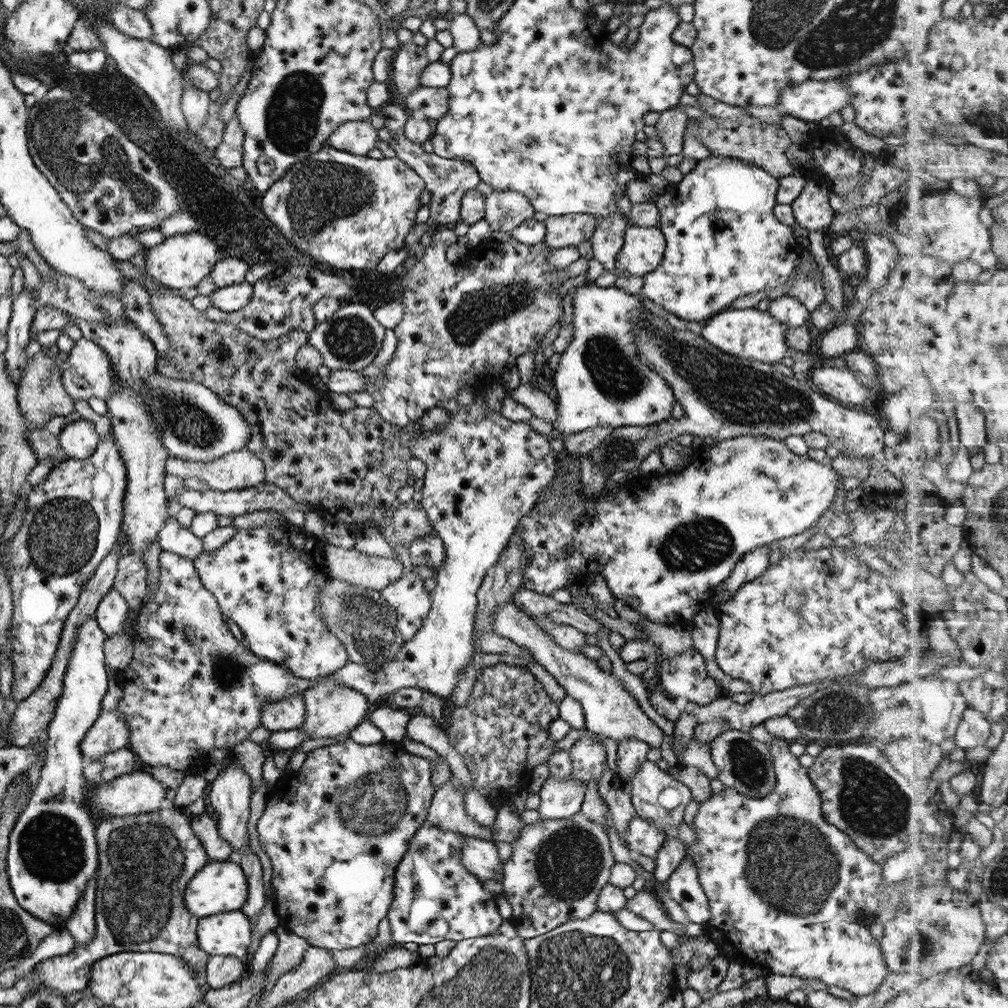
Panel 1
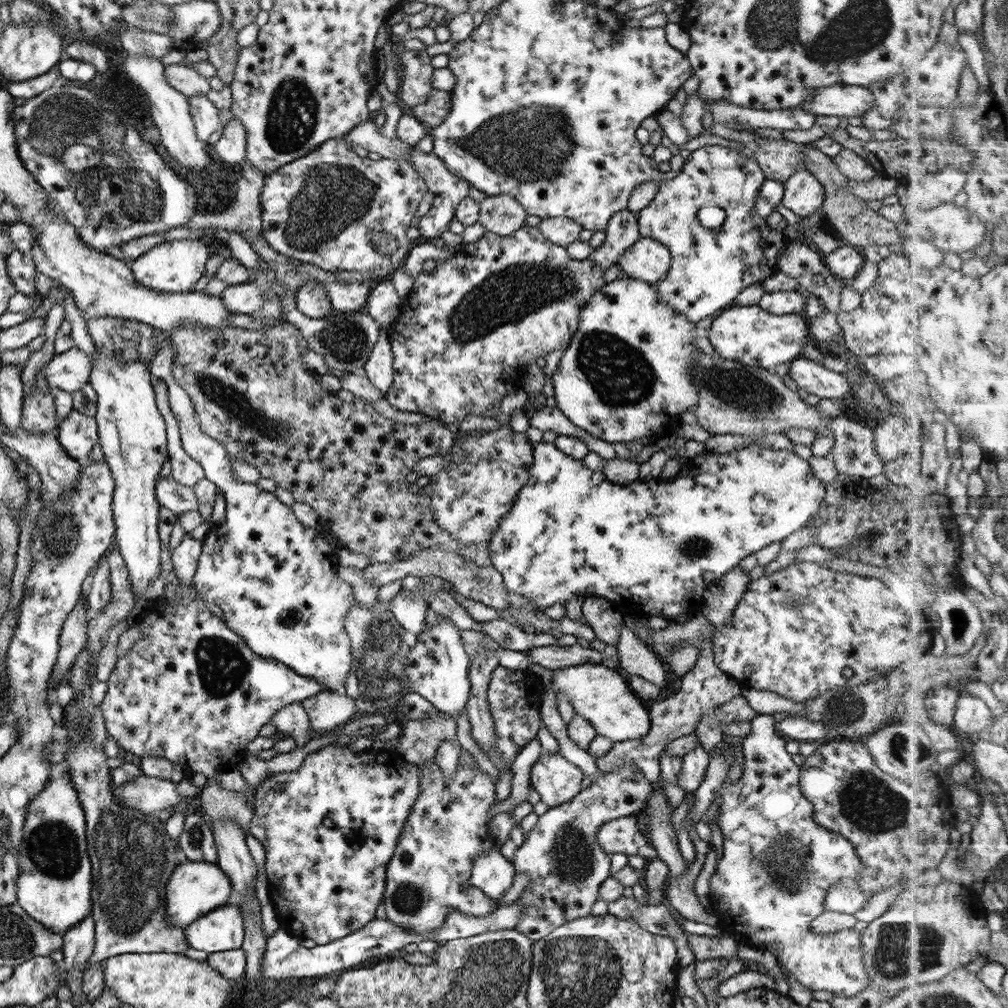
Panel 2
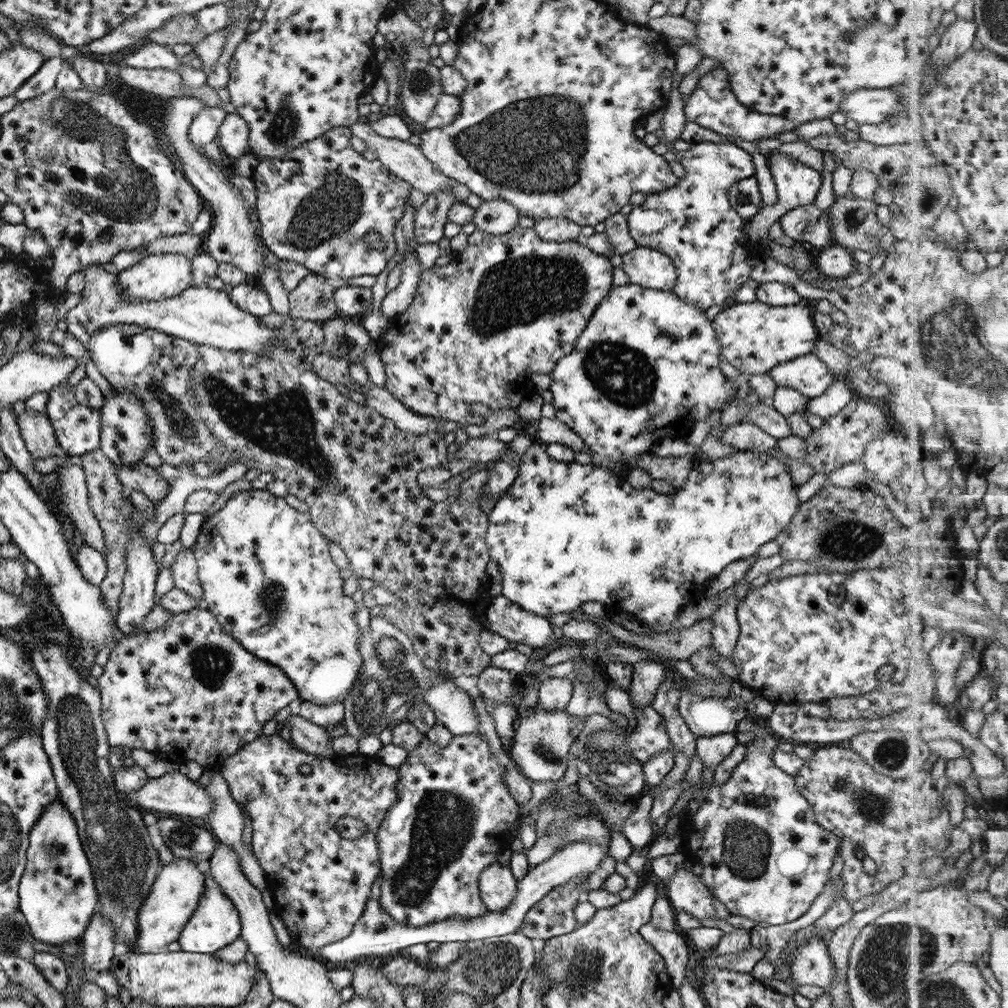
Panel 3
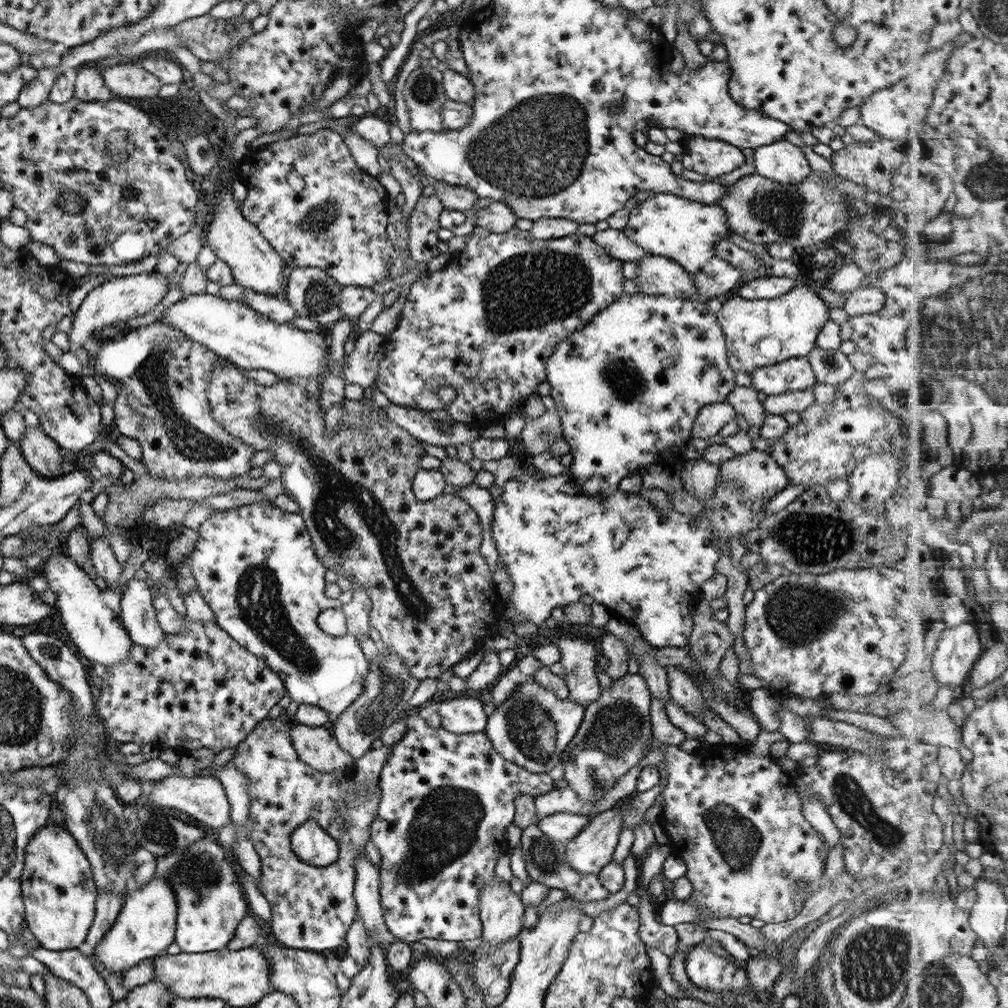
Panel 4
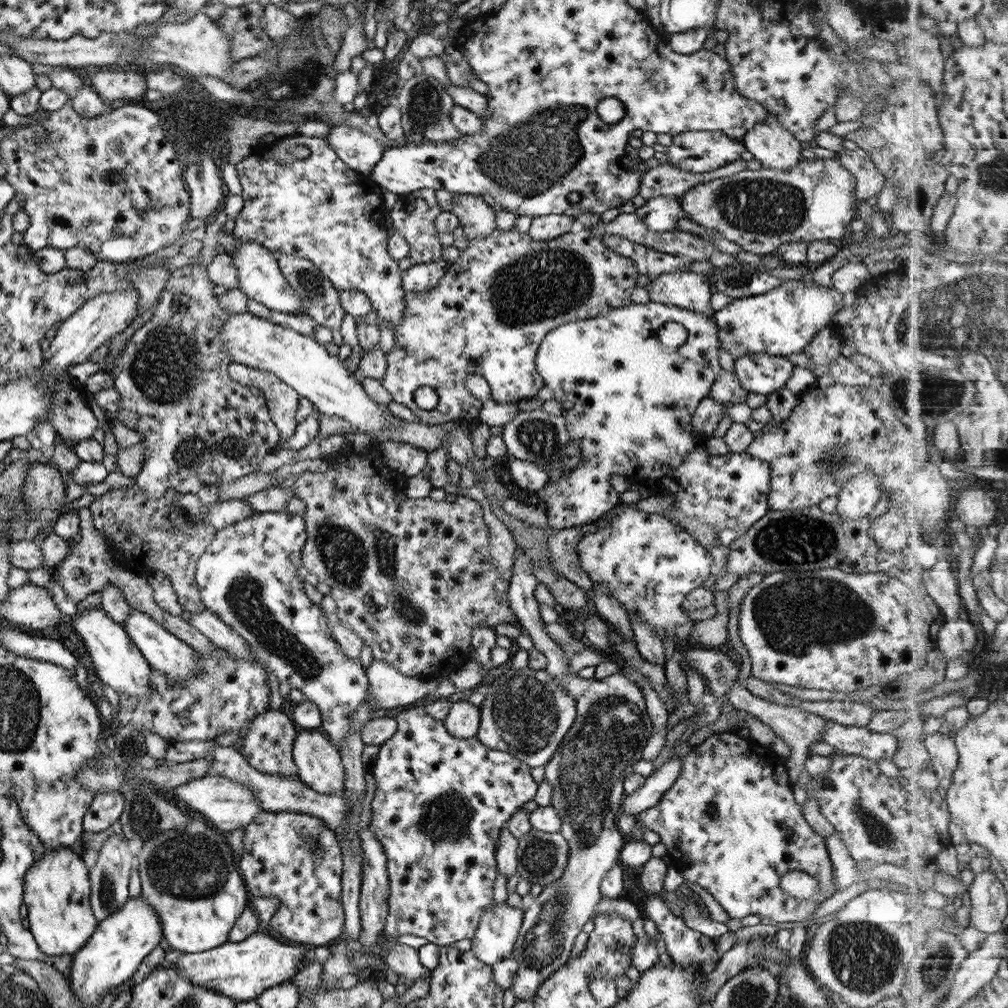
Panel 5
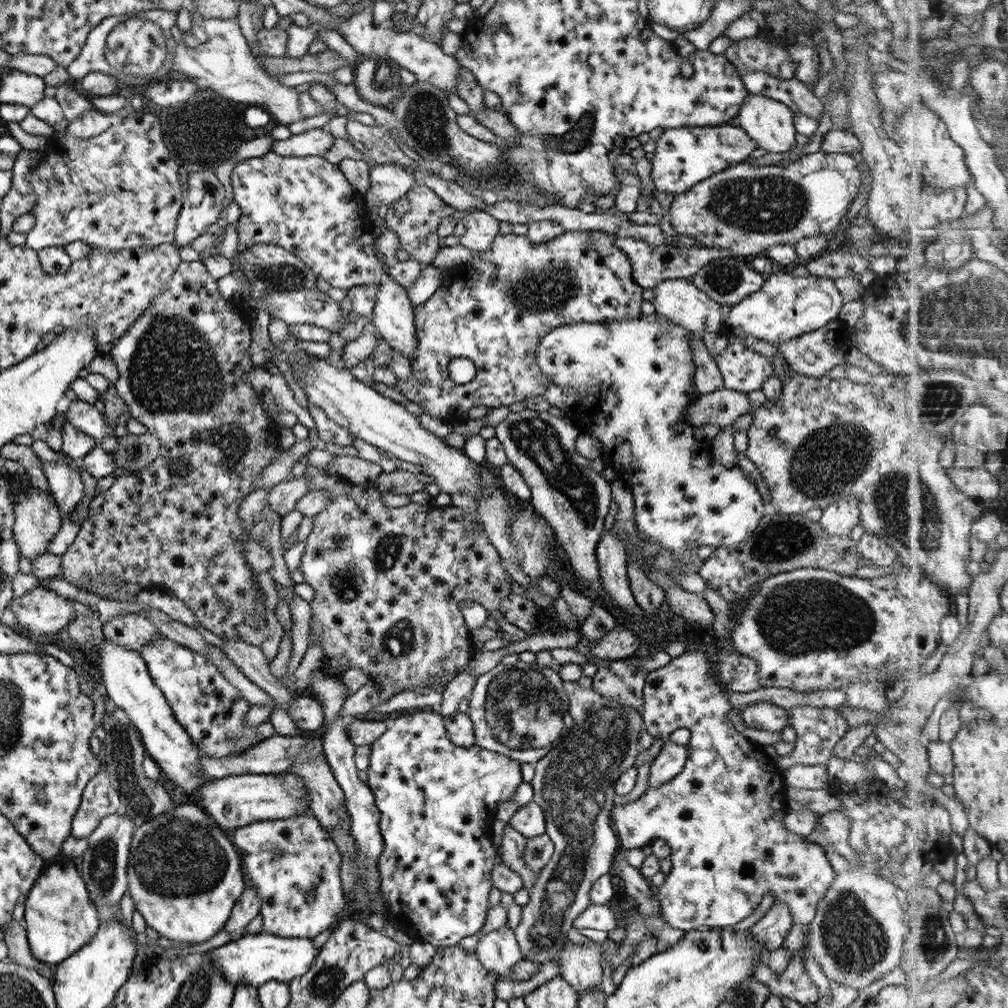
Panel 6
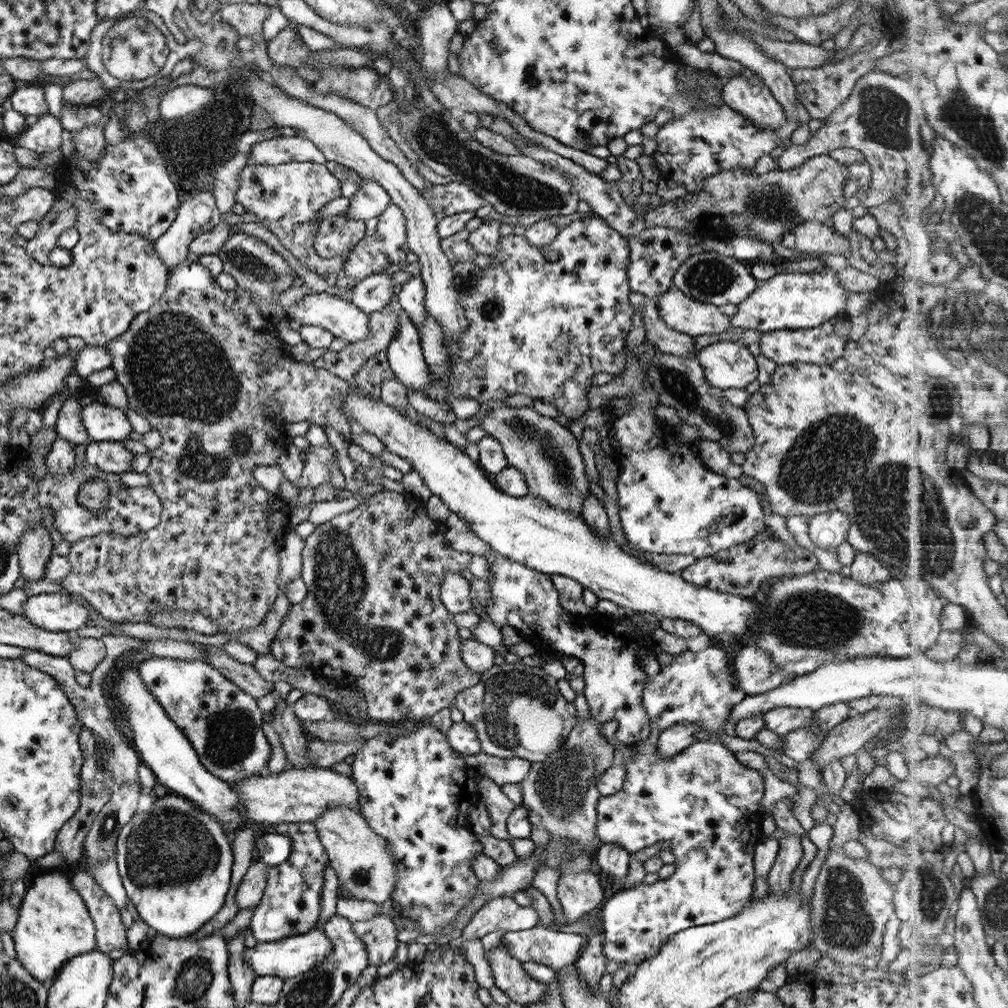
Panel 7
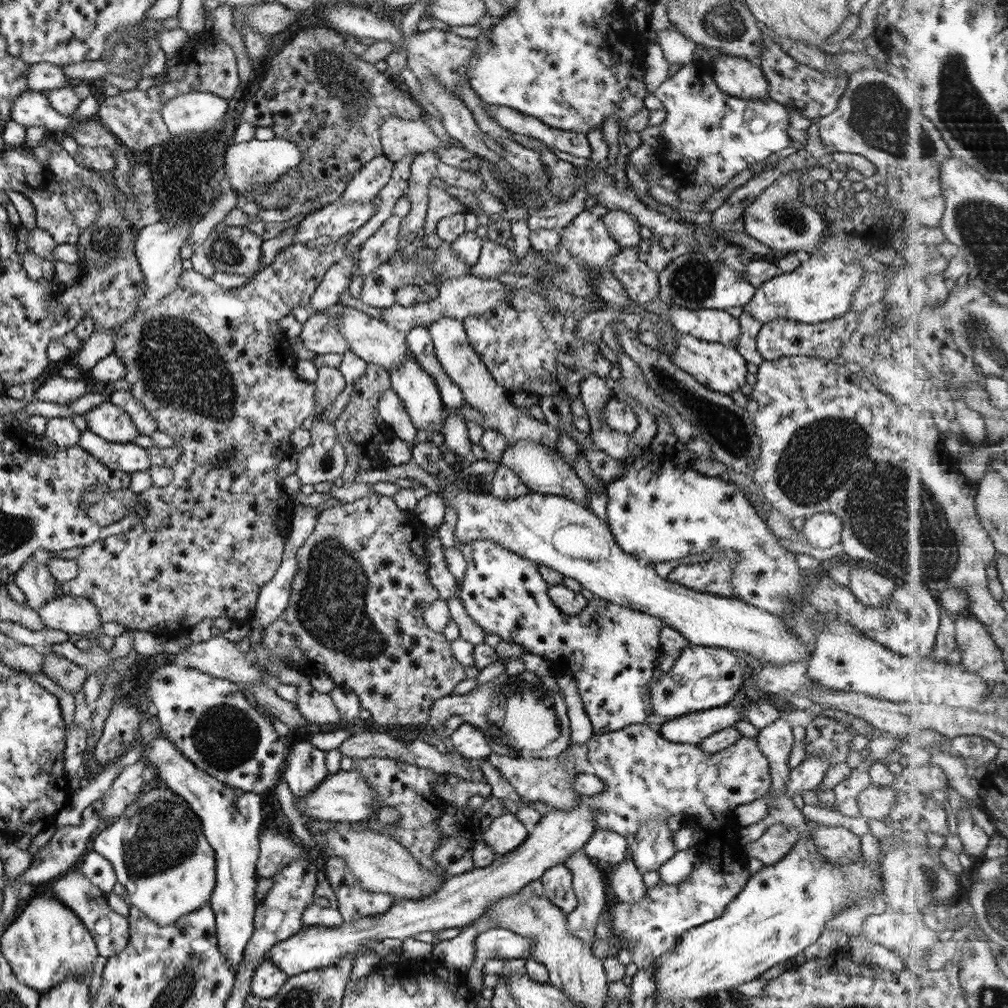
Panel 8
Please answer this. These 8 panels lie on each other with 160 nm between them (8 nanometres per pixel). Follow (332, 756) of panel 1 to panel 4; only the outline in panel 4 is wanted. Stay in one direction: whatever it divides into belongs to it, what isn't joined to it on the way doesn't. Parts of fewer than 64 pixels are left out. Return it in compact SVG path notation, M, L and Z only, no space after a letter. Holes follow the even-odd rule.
M267 716L260 720L235 747L230 763L247 778L249 807L245 821L246 835L260 860L261 883L257 888L271 909L271 918L266 927L269 936L283 947L319 953L344 945L344 936L356 913L356 902L352 895L357 876L354 860L364 855L364 844L381 793L375 782L371 787L374 793L367 801L355 803L353 809L347 809L345 804L353 800L352 792L355 789L354 764L347 769L329 773L307 767L299 761L288 740L290 725L279 717L271 719ZM339 816L347 828L335 836L339 854L334 863L319 868L305 864L293 854L290 834L297 826L313 820L331 836L331 822Z

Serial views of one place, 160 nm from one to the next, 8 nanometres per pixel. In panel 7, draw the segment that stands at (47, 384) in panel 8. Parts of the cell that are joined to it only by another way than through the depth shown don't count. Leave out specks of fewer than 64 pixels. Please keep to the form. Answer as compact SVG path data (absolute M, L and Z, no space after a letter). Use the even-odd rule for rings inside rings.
M71 396L63 398L56 416L56 425L53 428L57 435L72 442L74 446L83 444L87 438L87 433L79 414L81 413L82 403L83 400L80 396L77 399L71 398Z

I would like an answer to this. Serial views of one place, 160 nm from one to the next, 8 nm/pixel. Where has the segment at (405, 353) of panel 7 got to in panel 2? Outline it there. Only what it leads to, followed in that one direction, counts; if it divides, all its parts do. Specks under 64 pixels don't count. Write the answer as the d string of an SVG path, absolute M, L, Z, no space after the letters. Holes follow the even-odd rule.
M329 139L305 156L262 177L258 196L262 237L275 252L329 273L369 271L374 277L389 277L403 264L408 254L409 239L405 237L405 230L413 220L421 196L426 192L428 188L424 180L414 171L409 160L361 158L351 151L345 139ZM377 232L387 232L397 240L397 248L392 255L379 254L375 250L371 236Z

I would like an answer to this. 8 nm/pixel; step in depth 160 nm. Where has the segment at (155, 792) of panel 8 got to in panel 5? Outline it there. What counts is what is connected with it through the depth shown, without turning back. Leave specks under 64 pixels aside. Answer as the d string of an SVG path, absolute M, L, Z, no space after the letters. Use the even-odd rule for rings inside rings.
M190 818L182 827L160 831L142 842L137 854L140 897L157 915L162 937L167 940L171 949L182 953L196 953L211 950L227 941L229 930L250 900L236 861L221 834L203 818Z

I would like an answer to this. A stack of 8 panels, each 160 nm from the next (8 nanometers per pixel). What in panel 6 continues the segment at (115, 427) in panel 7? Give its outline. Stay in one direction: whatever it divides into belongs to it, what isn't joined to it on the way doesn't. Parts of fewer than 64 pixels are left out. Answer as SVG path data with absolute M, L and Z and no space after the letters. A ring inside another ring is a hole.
M82 401L71 402L69 408L58 420L67 421L74 429L97 441L110 431L99 406L94 407Z

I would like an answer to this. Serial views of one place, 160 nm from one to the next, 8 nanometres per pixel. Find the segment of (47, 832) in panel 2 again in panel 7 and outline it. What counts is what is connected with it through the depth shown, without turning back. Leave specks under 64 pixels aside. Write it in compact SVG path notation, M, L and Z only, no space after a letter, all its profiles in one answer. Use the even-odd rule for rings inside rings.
M56 870L44 876L31 877L27 883L24 897L20 900L18 917L10 932L16 961L35 979L48 984L69 959L96 948L94 926L82 898L71 887L69 880Z

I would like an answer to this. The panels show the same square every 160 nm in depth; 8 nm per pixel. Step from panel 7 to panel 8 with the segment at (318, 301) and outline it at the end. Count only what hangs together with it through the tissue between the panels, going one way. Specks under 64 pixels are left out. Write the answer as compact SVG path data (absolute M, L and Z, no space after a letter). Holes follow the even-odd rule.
M333 304L329 309L319 311L319 313L325 313L325 316L329 318L329 322L337 326L341 338L347 342L348 350L366 363L380 366L387 370L389 374L389 370L392 370L406 359L408 347L404 340L404 334L389 328L382 320L369 318L362 310L354 310L346 306L337 307L337 304Z

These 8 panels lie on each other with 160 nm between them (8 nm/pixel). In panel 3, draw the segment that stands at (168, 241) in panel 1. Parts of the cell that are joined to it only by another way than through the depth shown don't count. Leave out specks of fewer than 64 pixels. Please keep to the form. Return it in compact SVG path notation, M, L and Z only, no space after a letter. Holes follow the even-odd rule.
M177 254L145 256L134 266L117 273L117 287L131 301L159 301L191 287L191 258Z

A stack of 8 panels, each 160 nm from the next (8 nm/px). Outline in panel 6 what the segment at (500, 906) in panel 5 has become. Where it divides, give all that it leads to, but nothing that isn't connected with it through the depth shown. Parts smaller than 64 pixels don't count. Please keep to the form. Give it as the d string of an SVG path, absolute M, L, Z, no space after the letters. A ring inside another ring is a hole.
M505 924L481 936L473 951L483 968L502 979L506 979L510 970L522 959L514 931Z

